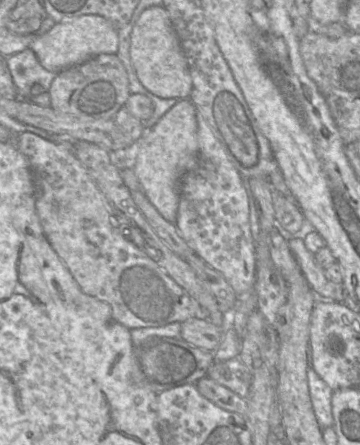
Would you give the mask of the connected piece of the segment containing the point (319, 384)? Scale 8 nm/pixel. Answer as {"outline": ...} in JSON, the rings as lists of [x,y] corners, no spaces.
{"outline":[[[310,344],[307,348],[307,364],[308,386],[315,416],[322,429],[333,427],[332,396],[334,390],[316,373]]]}

